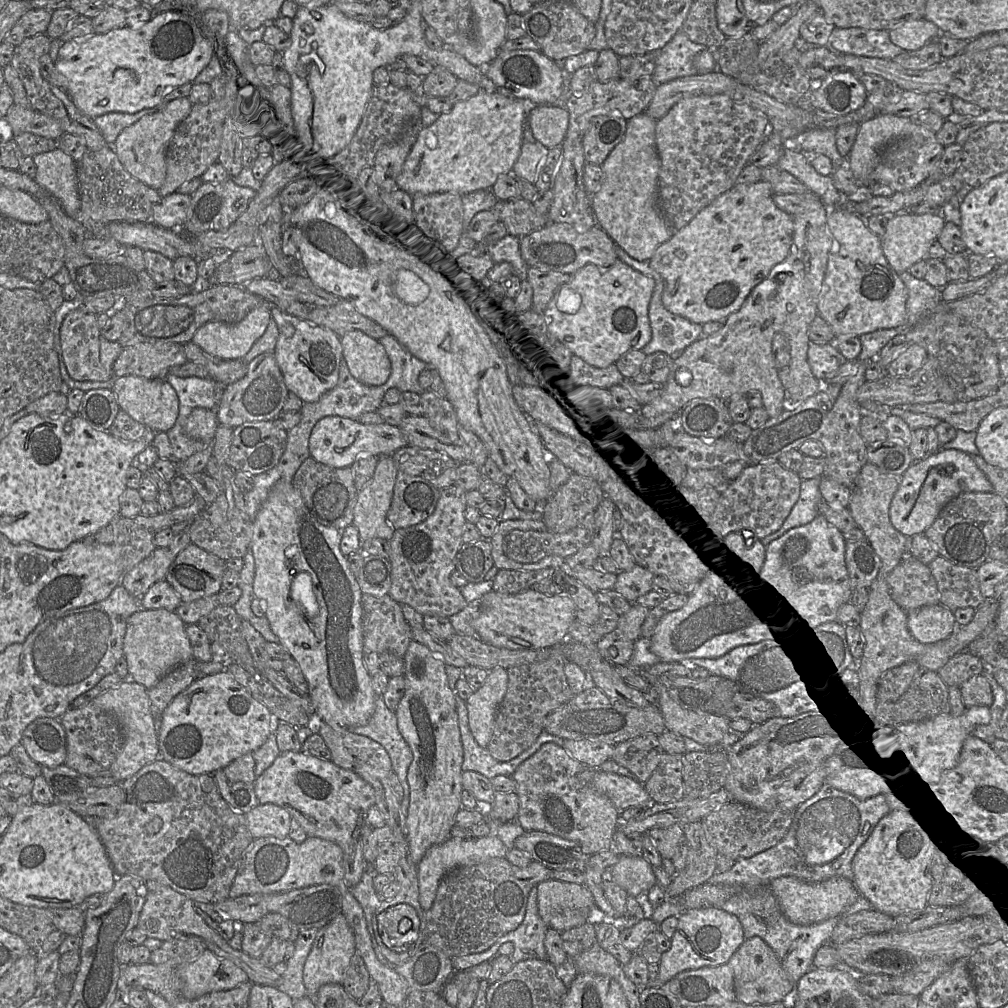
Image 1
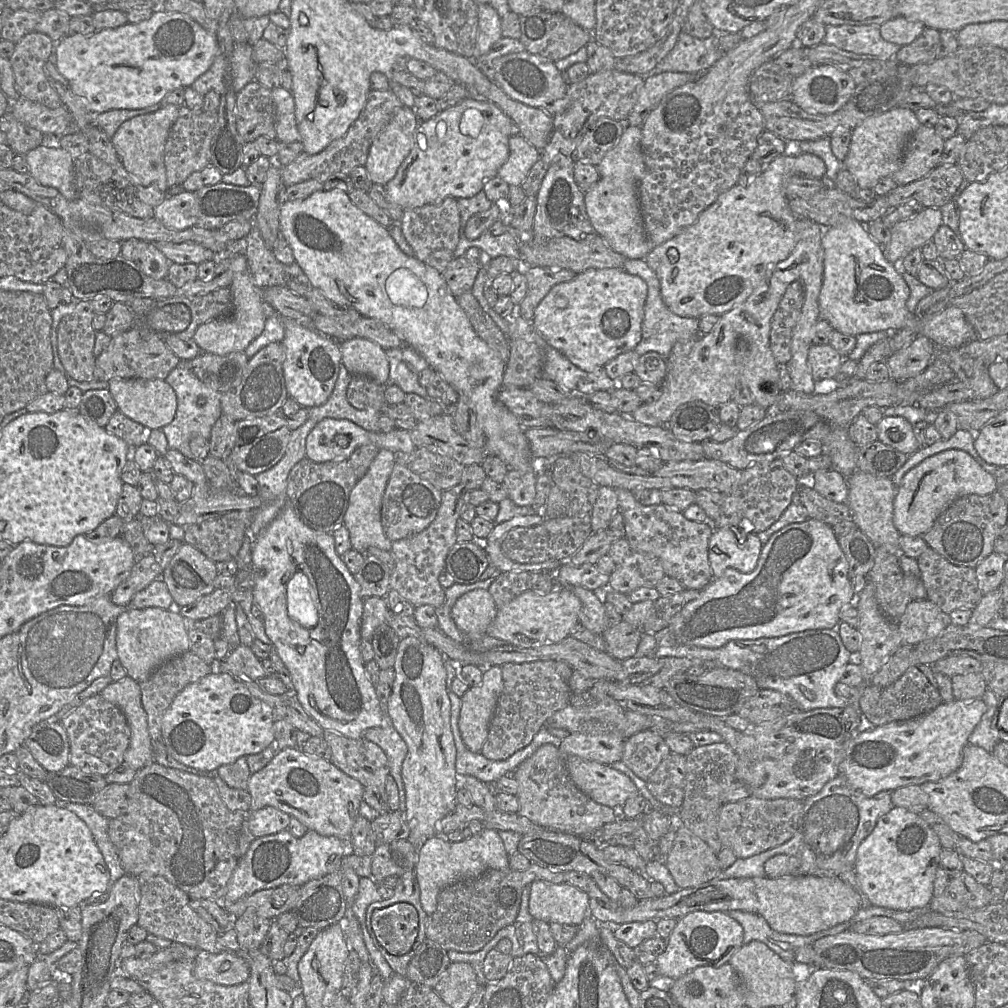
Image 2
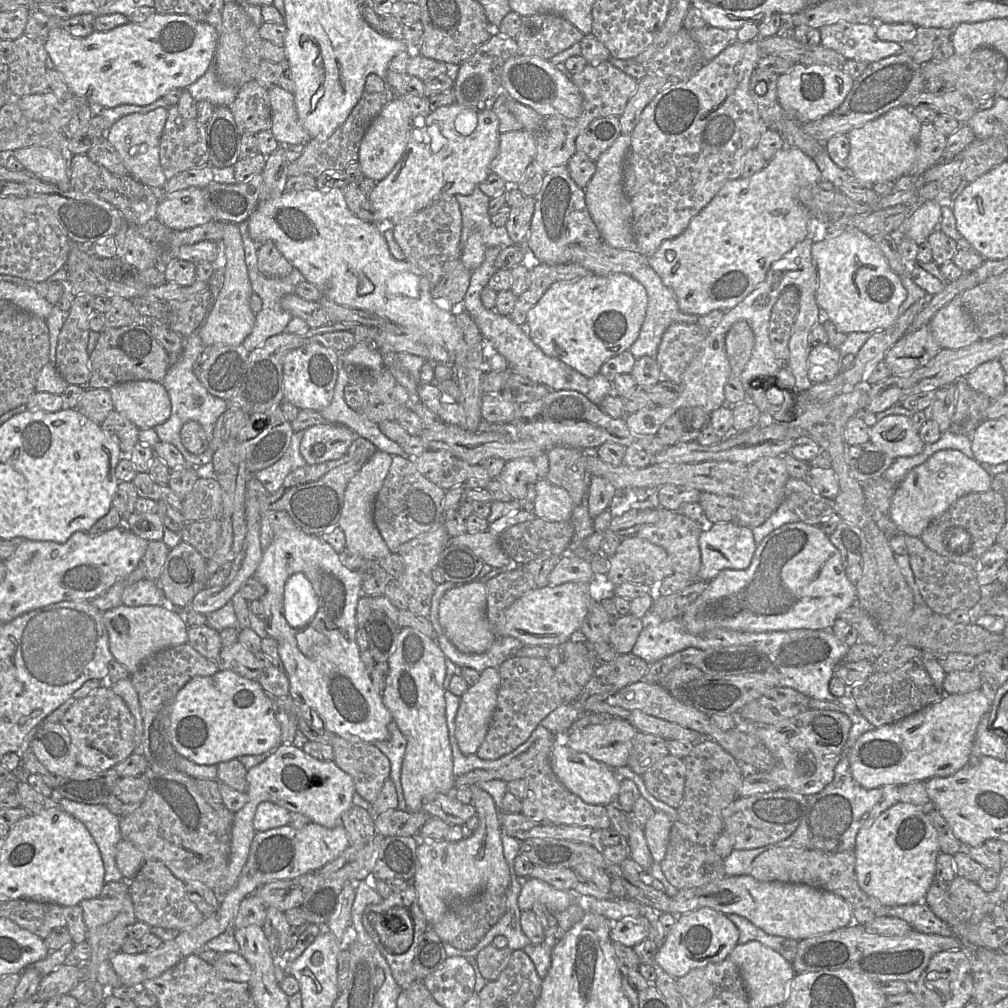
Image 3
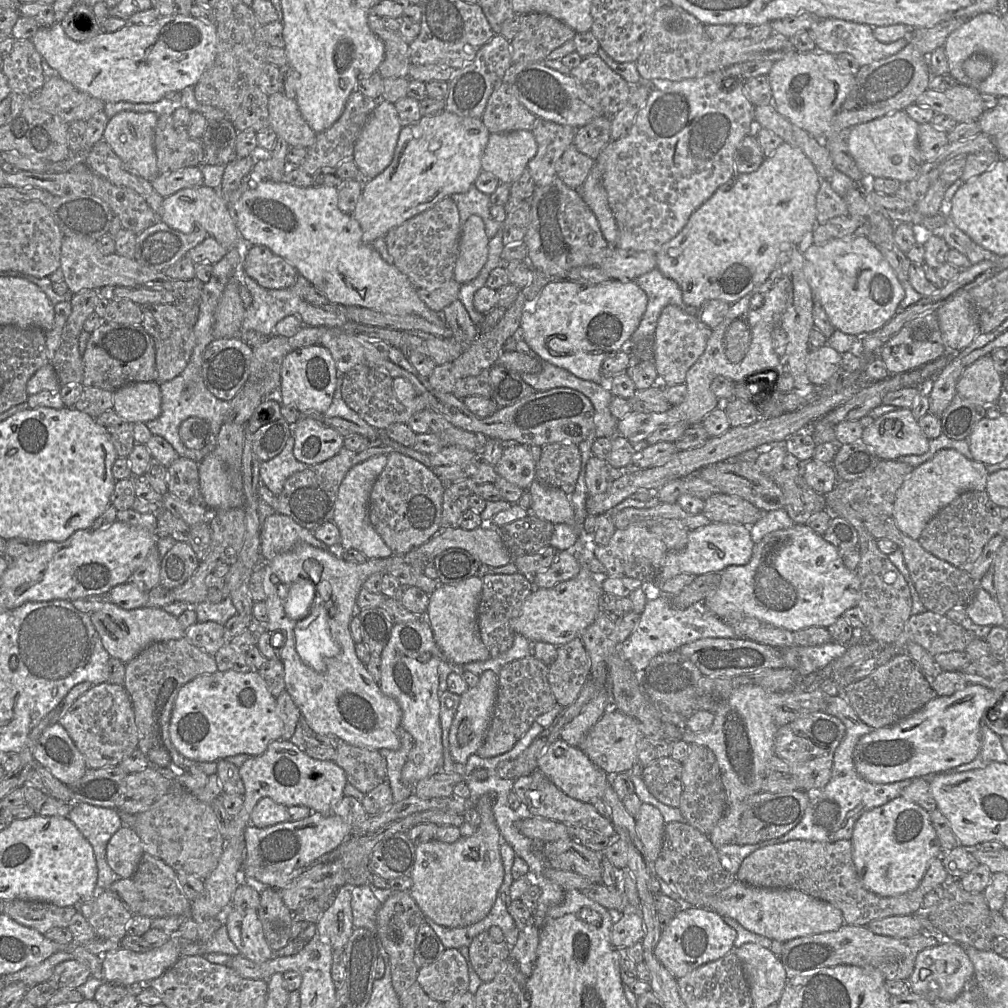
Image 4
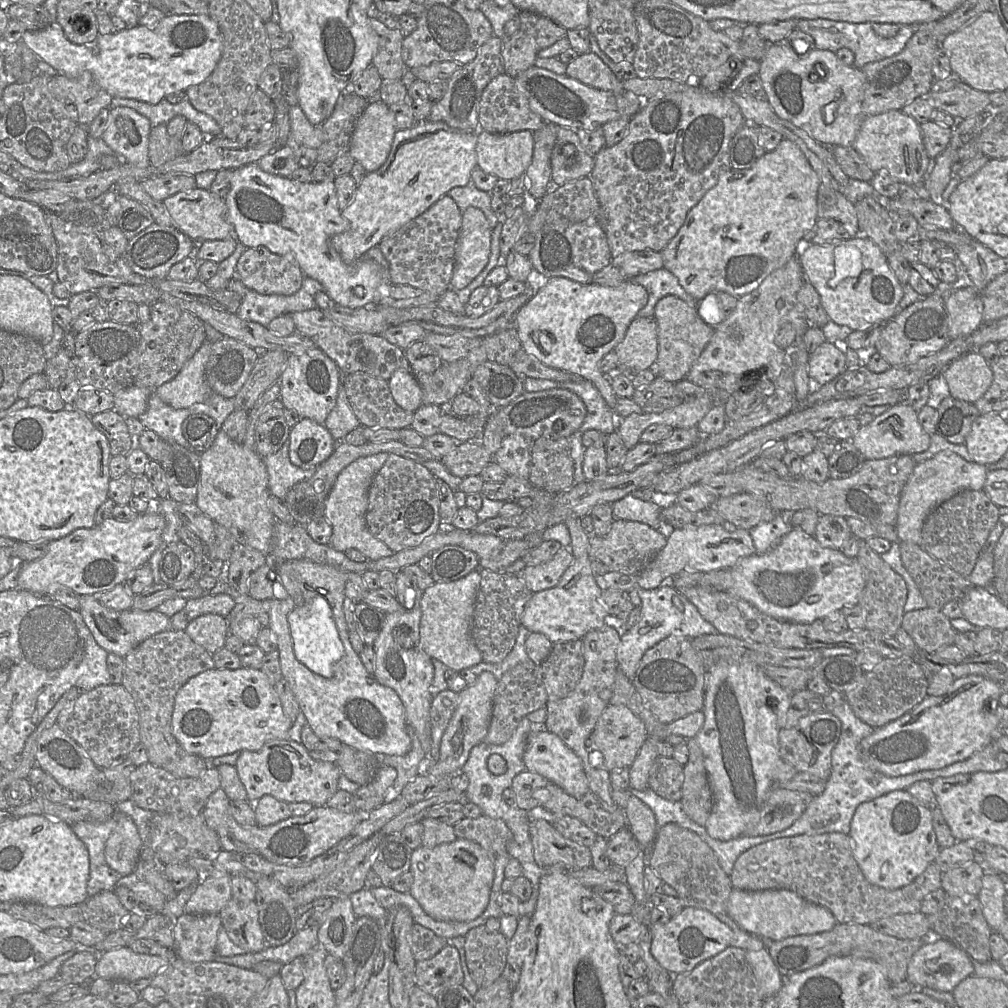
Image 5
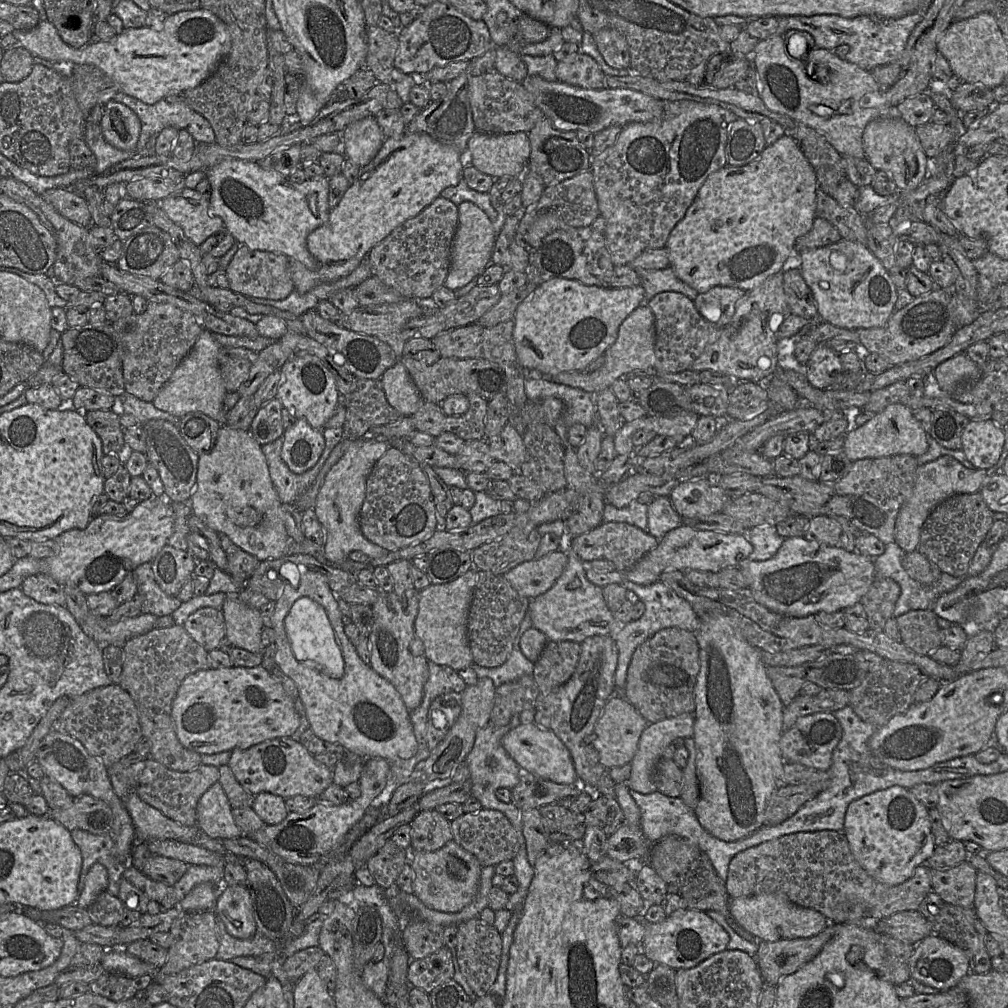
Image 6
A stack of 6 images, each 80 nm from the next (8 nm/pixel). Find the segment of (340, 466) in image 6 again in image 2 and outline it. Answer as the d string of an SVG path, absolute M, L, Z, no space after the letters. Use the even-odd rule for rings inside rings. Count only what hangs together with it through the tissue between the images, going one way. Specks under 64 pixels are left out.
M380 449L366 475L357 481L350 493L343 525L349 530L352 549L364 555L369 547L391 551L392 541L387 538L381 523L381 508L383 495L395 462L395 453Z

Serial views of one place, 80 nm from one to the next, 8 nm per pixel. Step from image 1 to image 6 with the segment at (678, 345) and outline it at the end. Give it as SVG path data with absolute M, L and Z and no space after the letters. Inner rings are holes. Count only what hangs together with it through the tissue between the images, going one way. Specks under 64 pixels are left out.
M669 266L659 270L634 269L641 279L641 285L645 290L645 296L641 301L642 306L647 306L649 301L658 293L675 291L682 293L690 300L694 300L698 292L680 280L674 270Z

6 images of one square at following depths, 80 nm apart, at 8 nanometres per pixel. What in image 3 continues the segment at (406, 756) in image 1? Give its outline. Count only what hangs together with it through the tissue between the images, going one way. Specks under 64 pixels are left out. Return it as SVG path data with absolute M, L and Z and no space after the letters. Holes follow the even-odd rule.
M395 721L388 724L389 738L373 743L390 761L389 778L394 782L398 806L397 809L406 811L406 801L401 785L401 768L406 752L407 740L398 728Z

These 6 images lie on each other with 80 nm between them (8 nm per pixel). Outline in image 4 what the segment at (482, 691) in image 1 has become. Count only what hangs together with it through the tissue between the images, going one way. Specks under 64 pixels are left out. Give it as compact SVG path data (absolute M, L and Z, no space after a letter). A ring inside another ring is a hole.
M486 670L479 676L476 686L460 695L460 703L448 735L450 754L455 762L466 763L469 756L475 754L483 744L494 712L497 687L498 675L492 670Z

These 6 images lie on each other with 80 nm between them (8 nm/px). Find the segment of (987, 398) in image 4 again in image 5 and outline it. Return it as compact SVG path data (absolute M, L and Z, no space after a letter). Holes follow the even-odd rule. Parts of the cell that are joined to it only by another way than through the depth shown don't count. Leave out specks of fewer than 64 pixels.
M969 351L953 360L941 373L951 397L974 403L989 389L993 371L978 351Z

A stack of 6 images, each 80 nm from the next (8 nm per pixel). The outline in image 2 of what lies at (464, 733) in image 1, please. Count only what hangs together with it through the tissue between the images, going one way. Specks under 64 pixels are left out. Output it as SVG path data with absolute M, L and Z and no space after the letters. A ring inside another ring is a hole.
M447 691L451 702L450 723L456 746L456 773L458 775L474 776L487 783L491 790L497 794L495 782L502 776L513 773L519 765L530 757L544 744L553 744L560 747L562 739L548 731L548 727L543 726L529 745L515 752L505 760L490 760L480 752L470 751L464 744L458 726L462 701L454 692Z

